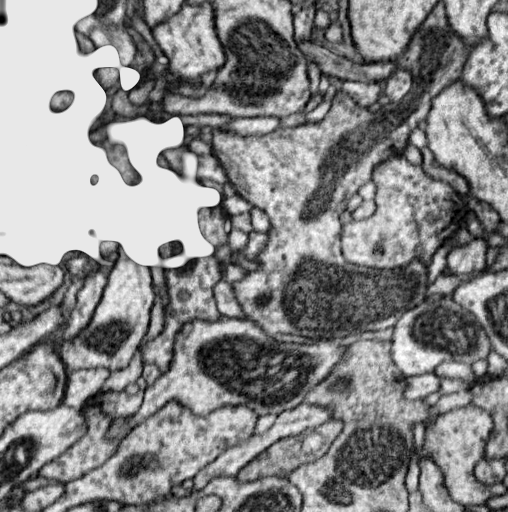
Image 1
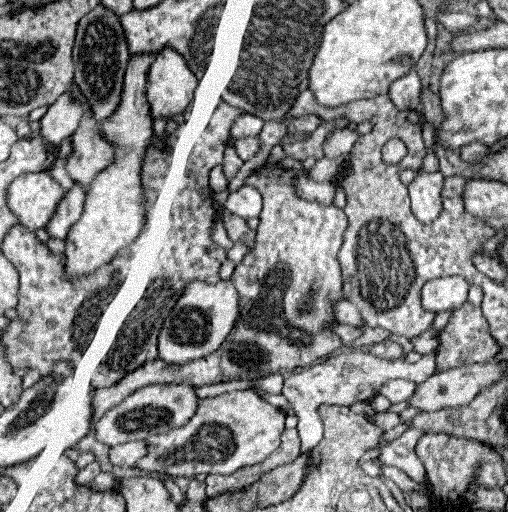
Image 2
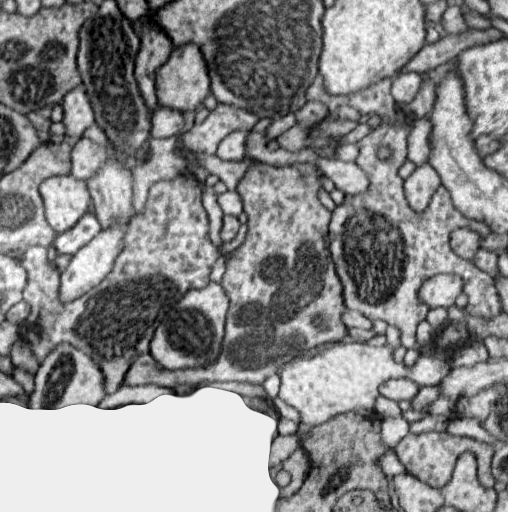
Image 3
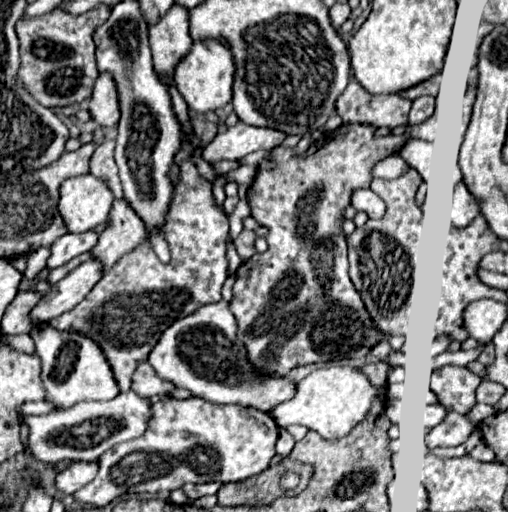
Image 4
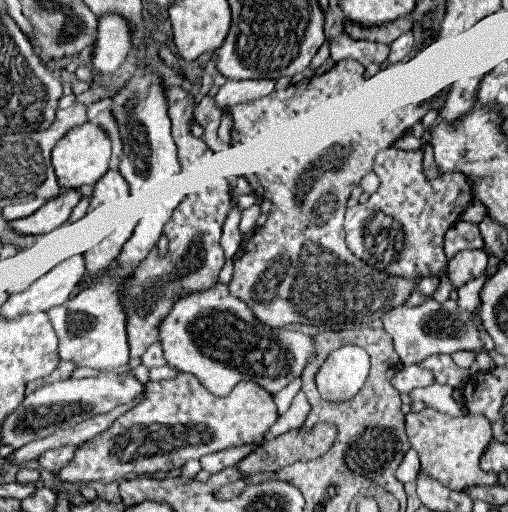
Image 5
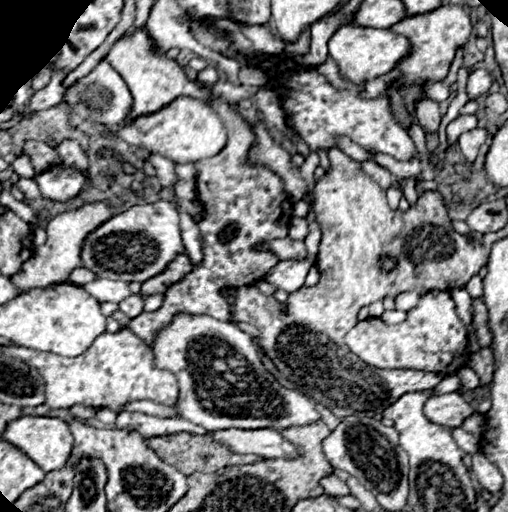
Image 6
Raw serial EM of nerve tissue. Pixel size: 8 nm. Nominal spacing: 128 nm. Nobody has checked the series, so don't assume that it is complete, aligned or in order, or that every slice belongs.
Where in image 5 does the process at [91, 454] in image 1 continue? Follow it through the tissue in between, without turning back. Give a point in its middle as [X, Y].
[159, 374]

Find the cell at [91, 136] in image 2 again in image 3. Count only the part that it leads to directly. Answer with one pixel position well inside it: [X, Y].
[112, 192]

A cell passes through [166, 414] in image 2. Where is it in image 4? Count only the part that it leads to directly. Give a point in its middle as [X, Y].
[84, 433]

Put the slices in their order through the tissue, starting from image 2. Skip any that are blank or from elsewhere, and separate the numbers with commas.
2, 3, 4, 5, 1, 6

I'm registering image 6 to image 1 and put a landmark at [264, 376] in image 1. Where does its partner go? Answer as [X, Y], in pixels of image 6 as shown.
[215, 376]

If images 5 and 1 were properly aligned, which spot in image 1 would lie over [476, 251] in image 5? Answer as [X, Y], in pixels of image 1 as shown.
[471, 254]

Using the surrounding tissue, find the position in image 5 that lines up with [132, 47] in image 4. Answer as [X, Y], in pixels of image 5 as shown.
[125, 5]

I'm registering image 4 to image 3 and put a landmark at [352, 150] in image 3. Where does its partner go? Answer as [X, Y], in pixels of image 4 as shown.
[368, 169]

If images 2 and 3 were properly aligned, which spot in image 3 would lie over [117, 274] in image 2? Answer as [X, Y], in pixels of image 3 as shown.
[126, 277]

